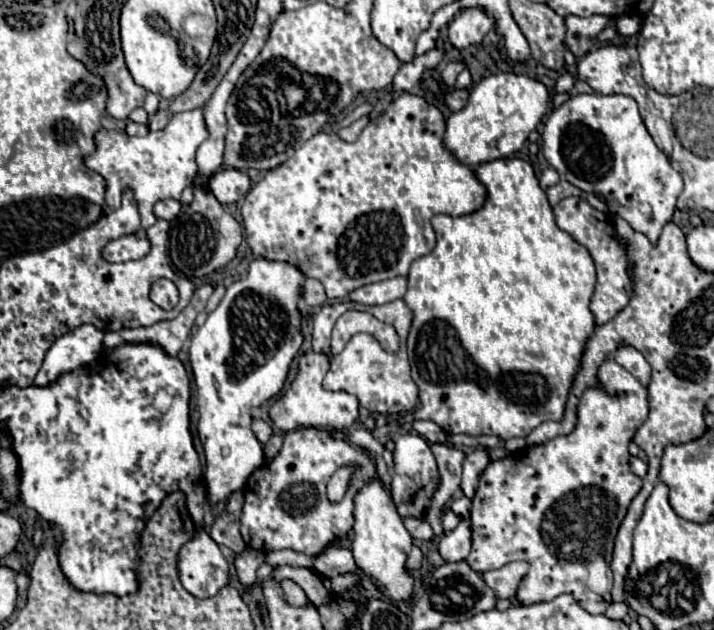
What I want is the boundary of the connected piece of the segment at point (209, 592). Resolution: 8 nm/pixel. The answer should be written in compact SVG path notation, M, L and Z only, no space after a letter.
M204 529L178 551L178 577L182 587L200 599L214 597L228 585L228 563Z

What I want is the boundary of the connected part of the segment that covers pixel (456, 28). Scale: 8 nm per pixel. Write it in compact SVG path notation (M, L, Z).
M464 9L448 25L448 41L454 49L468 49L480 45L484 35L494 27L494 19L482 9Z

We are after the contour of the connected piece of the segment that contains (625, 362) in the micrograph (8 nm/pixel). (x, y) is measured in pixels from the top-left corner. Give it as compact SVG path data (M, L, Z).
M620 345L614 351L614 359L618 365L622 365L626 371L630 371L642 385L650 383L650 365L638 349L634 349L630 345Z

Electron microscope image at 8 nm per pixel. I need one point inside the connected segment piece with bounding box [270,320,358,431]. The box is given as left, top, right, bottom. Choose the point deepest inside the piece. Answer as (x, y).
(306, 404)

